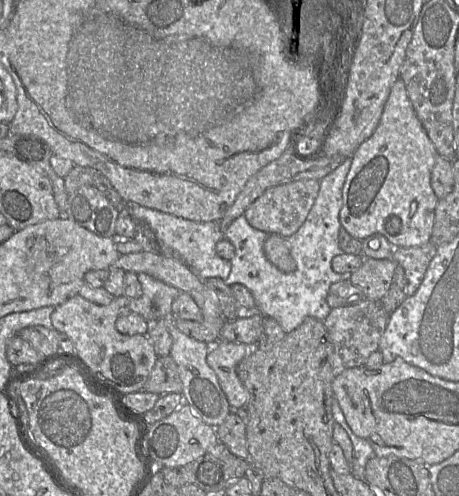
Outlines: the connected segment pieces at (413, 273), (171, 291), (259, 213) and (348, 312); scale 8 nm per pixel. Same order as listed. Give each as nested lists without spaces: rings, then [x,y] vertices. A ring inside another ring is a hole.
[[[429,242],[418,247],[395,248],[392,252],[391,258],[405,272],[407,297],[414,295],[420,287],[436,251],[437,246]]]
[[[137,273],[137,276],[142,287],[142,296],[147,296],[156,309],[156,319],[172,317],[172,302],[180,290],[145,273]]]
[[[300,180],[268,188],[245,211],[248,223],[258,230],[289,238],[305,222],[320,189],[319,180]]]
[[[364,299],[356,304],[333,308],[325,318],[324,326],[333,346],[333,375],[344,370],[365,366],[371,353],[379,350],[380,339],[387,327],[390,314],[381,301]]]

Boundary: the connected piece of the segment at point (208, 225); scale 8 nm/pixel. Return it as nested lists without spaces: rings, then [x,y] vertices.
[[[126,204],[126,206],[136,222],[149,227],[153,241],[163,255],[178,257],[202,280],[228,278],[232,269],[231,261],[221,258],[216,252],[217,243],[225,239],[225,228],[220,222],[195,222],[138,204]]]

